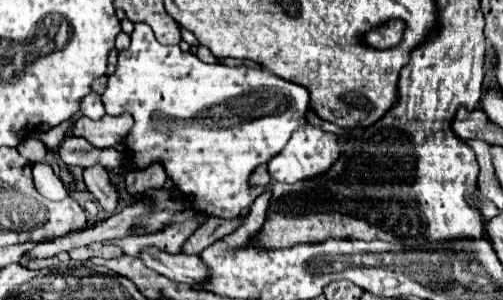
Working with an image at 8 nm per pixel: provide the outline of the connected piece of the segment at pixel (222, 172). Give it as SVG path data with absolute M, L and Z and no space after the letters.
M134 24L130 38L130 46L118 52L116 72L108 78L106 90L100 96L106 114L130 112L134 118L134 126L122 142L132 156L122 162L122 168L144 170L150 164L160 162L172 188L190 202L194 212L206 212L206 216L224 220L246 214L254 198L265 192L264 186L250 186L250 174L256 166L274 158L286 146L292 132L300 124L306 124L304 116L310 108L308 90L286 82L268 70L206 64L192 52L182 52L178 46L162 46L148 24Z

